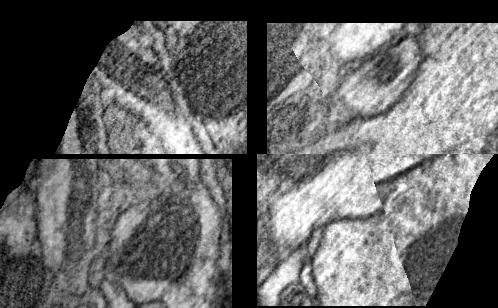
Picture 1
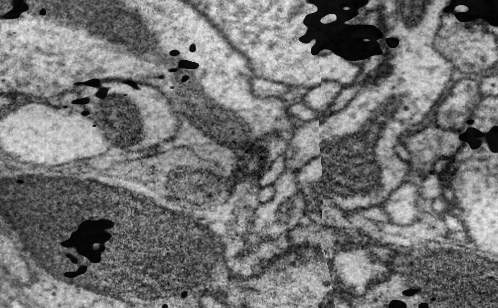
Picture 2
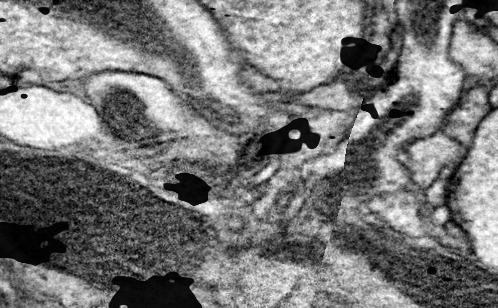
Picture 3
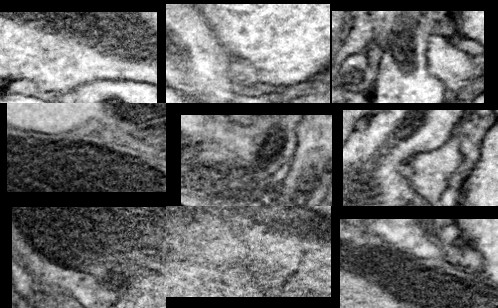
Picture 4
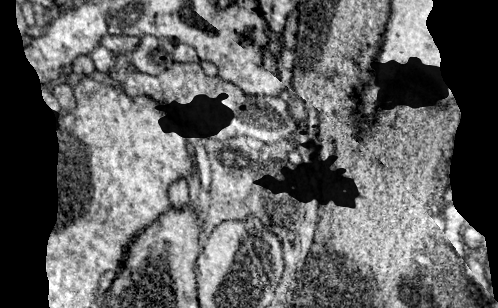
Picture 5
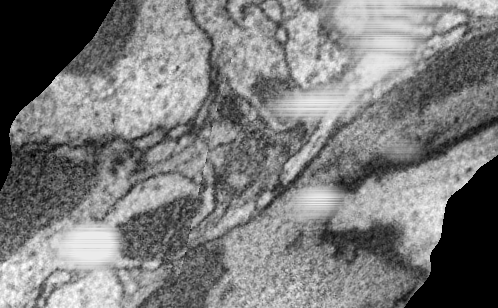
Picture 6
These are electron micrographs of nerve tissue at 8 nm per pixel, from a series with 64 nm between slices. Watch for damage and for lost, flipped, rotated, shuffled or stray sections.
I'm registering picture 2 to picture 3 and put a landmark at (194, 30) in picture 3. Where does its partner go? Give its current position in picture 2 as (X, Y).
(190, 38)

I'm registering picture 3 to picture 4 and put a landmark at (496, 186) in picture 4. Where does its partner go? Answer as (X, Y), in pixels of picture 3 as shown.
(488, 175)

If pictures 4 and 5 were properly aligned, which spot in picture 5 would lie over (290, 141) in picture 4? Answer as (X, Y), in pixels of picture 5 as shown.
(233, 143)

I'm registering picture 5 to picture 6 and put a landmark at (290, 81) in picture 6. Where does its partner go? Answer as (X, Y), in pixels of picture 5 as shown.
(249, 92)

